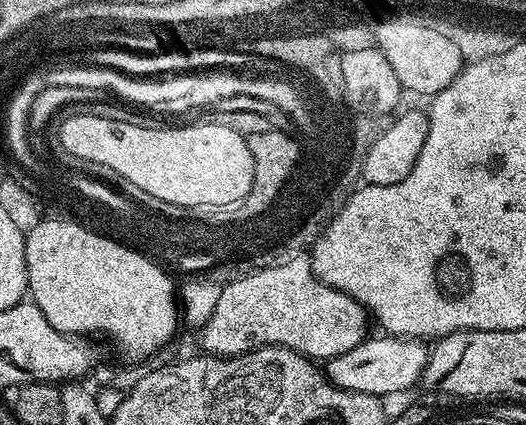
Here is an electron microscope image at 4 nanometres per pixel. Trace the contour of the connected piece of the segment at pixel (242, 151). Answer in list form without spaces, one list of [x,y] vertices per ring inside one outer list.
[[[77,113],[73,117],[73,121],[65,121],[58,127],[57,137],[65,144],[64,152],[68,156],[89,159],[93,163],[102,164],[103,167],[117,172],[124,180],[129,180],[135,187],[142,188],[148,195],[166,203],[181,204],[183,207],[193,207],[199,203],[215,203],[219,207],[233,207],[240,203],[248,192],[253,191],[253,160],[251,159],[251,151],[247,147],[245,138],[241,134],[231,131],[231,127],[227,127],[223,123],[217,123],[217,125],[185,125],[182,129],[159,128],[163,129],[148,129],[147,126],[136,125],[133,121],[97,121],[97,117],[93,113]]]

